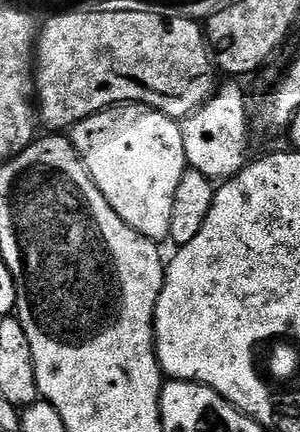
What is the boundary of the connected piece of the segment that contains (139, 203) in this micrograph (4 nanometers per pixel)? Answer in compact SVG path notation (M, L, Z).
M118 105L79 121L71 128L71 138L85 170L111 209L143 237L168 240L175 189L187 169L180 122L140 105Z

